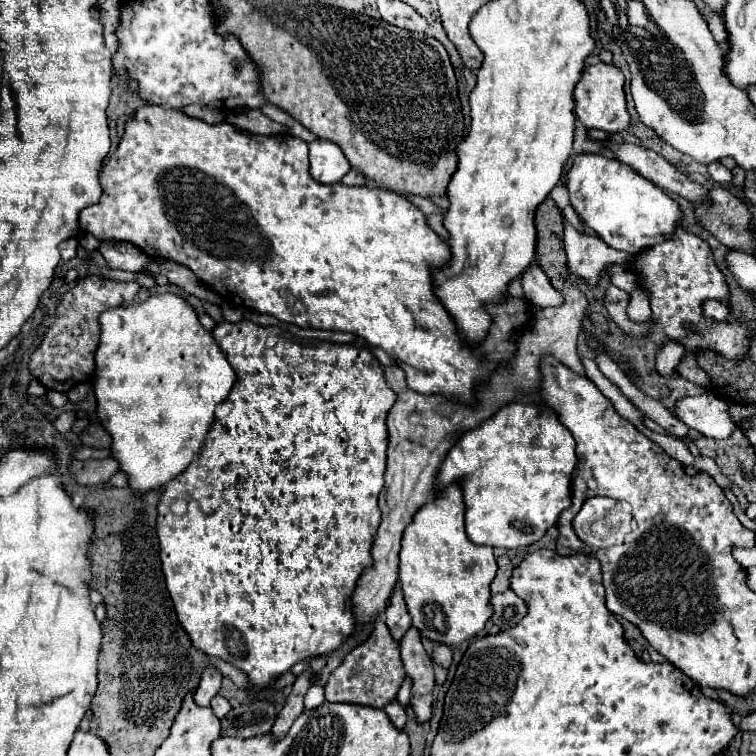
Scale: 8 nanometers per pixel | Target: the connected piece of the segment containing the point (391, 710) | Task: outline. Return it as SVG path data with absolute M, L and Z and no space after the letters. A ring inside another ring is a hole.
M397 701L389 703L389 707L385 707L383 711L385 711L385 713L387 713L387 717L391 719L393 727L403 729L403 725L405 725L405 721L407 721L407 713L405 713L405 709L403 709L403 707L401 707Z

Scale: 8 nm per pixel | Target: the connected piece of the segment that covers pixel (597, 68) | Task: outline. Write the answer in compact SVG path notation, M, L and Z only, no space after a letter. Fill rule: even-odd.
M597 63L583 71L581 81L575 87L575 113L589 129L603 129L609 133L619 133L629 127L629 113L625 107L625 93L623 93L625 77L615 65Z

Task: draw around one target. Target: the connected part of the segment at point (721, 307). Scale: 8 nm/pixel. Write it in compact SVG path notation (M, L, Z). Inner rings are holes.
M707 301L703 309L705 309L705 317L715 321L725 321L729 317L729 305L725 301Z

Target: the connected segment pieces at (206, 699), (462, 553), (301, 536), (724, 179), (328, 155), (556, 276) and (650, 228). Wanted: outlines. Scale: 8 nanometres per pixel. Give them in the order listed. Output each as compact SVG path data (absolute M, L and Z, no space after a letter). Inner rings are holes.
M207 667L201 675L201 681L199 681L199 687L195 691L195 701L197 705L201 707L209 707L211 699L219 693L221 689L221 681L223 681L223 675L215 669L215 667Z
M451 483L445 489L437 491L433 501L425 503L421 511L413 515L413 521L405 527L399 551L399 583L405 593L407 609L413 617L413 625L421 631L421 635L429 637L435 643L459 645L463 641L473 639L479 631L483 631L485 623L493 615L491 609L491 591L489 585L497 573L497 561L493 555L493 547L475 545L469 541L463 525L463 491L459 483Z
M251 321L239 323L217 323L211 331L217 345L223 349L227 361L231 363L237 381L229 397L217 405L215 421L209 429L205 447L197 461L193 461L177 479L169 483L157 505L156 531L161 549L161 565L165 573L167 591L173 599L173 607L181 625L189 633L193 645L207 655L225 659L227 663L239 667L249 675L253 683L253 693L267 687L281 673L289 671L297 661L313 659L319 655L329 655L335 651L355 629L355 619L351 611L351 595L355 591L357 579L369 563L373 563L369 551L373 535L381 523L381 511L377 507L377 497L383 489L385 459L389 445L389 431L385 419L397 395L387 387L383 367L369 349L359 349L349 343L329 343L319 339L299 339L289 331L283 333L275 325L255 325Z
M719 161L709 163L709 165L707 165L707 171L709 171L709 175L711 175L711 179L713 179L715 183L719 183L719 185L733 185L733 175L731 175L731 171L729 171L725 165L721 165Z
M327 139L309 143L309 161L313 179L321 183L339 183L343 175L351 171L351 163L343 155L341 147Z
M545 199L537 207L535 215L537 225L537 263L551 279L551 285L557 287L557 291L563 289L569 273L565 265L565 249L563 249L563 215L553 199ZM557 219L559 219L559 231L557 231Z
M575 155L567 173L565 189L579 219L609 247L631 255L673 237L673 231L681 221L679 205L667 197L665 191L639 173L633 173L631 167L605 155Z

